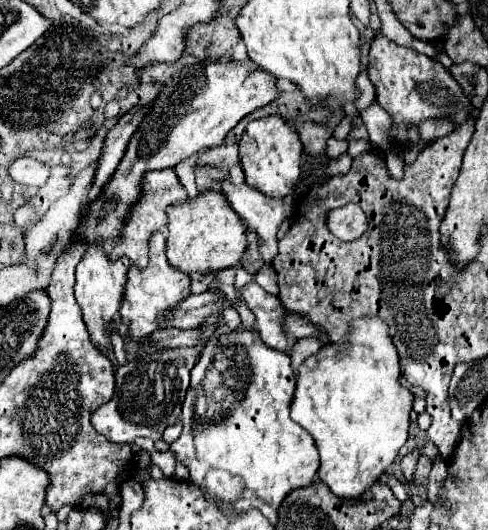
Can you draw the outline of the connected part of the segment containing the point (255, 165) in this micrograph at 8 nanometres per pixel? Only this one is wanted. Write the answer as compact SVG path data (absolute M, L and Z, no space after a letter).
M268 116L250 122L242 134L240 162L248 186L276 200L292 194L302 174L302 142L298 138L298 132L290 128L280 116Z

